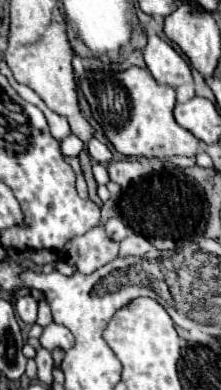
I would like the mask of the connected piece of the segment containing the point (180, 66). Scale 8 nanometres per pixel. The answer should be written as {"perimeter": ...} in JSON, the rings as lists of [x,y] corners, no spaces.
{"perimeter":[[[148,35],[148,45],[144,47],[144,61],[154,75],[154,79],[162,85],[180,87],[192,85],[192,71],[188,63],[158,35]]]}

